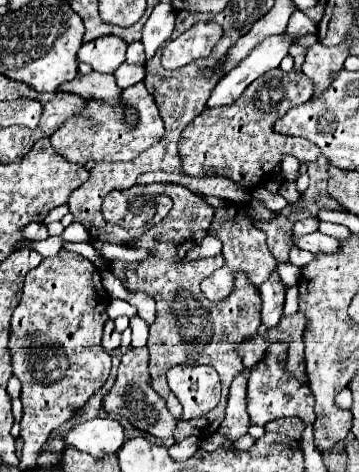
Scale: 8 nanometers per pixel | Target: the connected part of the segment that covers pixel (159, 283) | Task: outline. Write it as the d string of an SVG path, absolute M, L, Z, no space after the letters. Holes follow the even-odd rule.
M161 184L163 194L173 198L173 208L171 212L151 230L147 230L141 238L135 240L135 246L147 248L153 252L153 258L143 260L143 262L133 262L133 264L123 264L123 262L113 262L113 274L121 278L123 266L129 270L125 272L127 286L131 290L141 290L147 292L155 302L157 302L157 318L151 324L149 340L147 340L147 350L149 350L149 374L151 374L151 384L155 392L165 398L169 412L177 418L177 428L175 428L175 440L183 440L185 436L197 436L197 438L209 438L217 432L219 424L223 422L223 414L227 408L227 390L231 388L231 382L235 374L243 374L245 366L241 364L239 356L233 352L235 342L237 342L237 332L245 332L247 336L253 336L253 332L259 330L261 326L261 296L259 292L251 286L245 274L235 274L235 292L231 292L225 300L221 302L209 302L201 290L199 284L201 280L209 274L209 268L219 268L223 266L223 256L215 258L203 258L195 260L189 264L179 266L181 258L187 254L189 248L197 246L205 234L207 228L213 220L213 208L205 202L203 196L193 194L191 190L179 186L179 184ZM181 336L211 336L205 344L193 340L185 342ZM179 352L203 352L207 358L207 364L211 364L223 384L221 392L221 402L209 412L207 418L193 418L193 420L181 420L179 418L179 400L171 392L171 388L163 382L163 370L169 370L171 366L179 364Z

